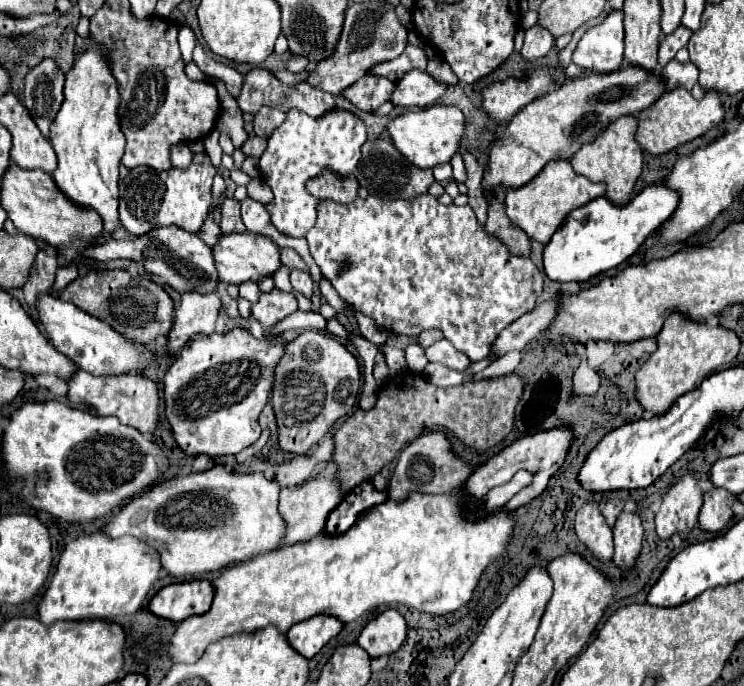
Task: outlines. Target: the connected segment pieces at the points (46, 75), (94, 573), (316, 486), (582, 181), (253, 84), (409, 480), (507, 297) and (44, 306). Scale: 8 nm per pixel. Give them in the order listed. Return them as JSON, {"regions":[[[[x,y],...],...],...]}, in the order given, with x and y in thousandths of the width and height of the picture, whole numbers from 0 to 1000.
{"regions":[[[[66,86],[55,89],[34,112],[31,150],[60,200],[66,200],[66,182],[85,150],[85,121],[87,115],[77,109],[77,98]]],[[[138,777],[109,780],[90,792],[77,829],[52,876],[50,894],[58,908],[82,904],[147,902],[181,894],[195,867],[214,844],[216,818],[206,797],[179,783],[147,786]]],[[[429,692],[426,698],[402,707],[402,710],[386,710],[375,716],[375,751],[383,759],[383,783],[380,792],[383,794],[397,794],[397,792],[410,792],[415,786],[421,786],[423,780],[429,780],[437,768],[440,751],[448,745],[448,739],[453,739],[453,733],[458,730],[458,713],[453,704],[453,695],[448,698],[437,698],[434,692]]],[[[749,232],[749,235],[741,235],[738,241],[733,241],[727,246],[727,252],[719,261],[714,261],[708,270],[703,270],[698,276],[684,276],[679,284],[679,308],[681,308],[687,328],[703,334],[711,348],[735,357],[741,343],[749,337],[749,331],[757,325],[757,319],[770,305],[776,305],[808,284],[813,284],[813,267],[797,267],[797,264],[776,255],[765,235]]],[[[337,101],[332,109],[329,109],[329,118],[324,124],[324,136],[319,138],[319,156],[324,159],[324,165],[337,165],[343,168],[353,153],[359,156],[370,156],[370,159],[378,159],[378,162],[388,162],[388,159],[405,159],[410,162],[413,168],[418,171],[434,171],[440,162],[448,162],[450,159],[450,144],[448,138],[437,138],[431,130],[423,130],[423,127],[415,127],[415,124],[394,124],[394,127],[383,127],[364,103],[359,101]]],[[[571,631],[536,660],[520,722],[528,730],[544,730],[550,719],[571,719],[571,722],[606,719],[609,713],[622,707],[622,701],[630,695],[633,687],[636,678],[628,678],[625,672],[620,672],[606,660],[606,649],[595,631]]],[[[577,281],[534,293],[515,293],[496,284],[469,299],[453,299],[442,290],[431,293],[426,325],[413,340],[413,351],[431,401],[480,453],[534,488],[560,491],[577,477],[590,477],[598,494],[633,526],[652,523],[673,480],[711,456],[730,424],[730,401],[716,380],[684,372],[676,354],[652,343],[630,299],[598,302]]],[[[55,430],[55,436],[50,439],[50,453],[52,471],[58,474],[58,485],[66,494],[66,500],[112,541],[120,541],[125,547],[187,544],[208,523],[208,517],[195,503],[181,503],[171,497],[168,491],[149,483],[144,471],[125,465],[98,442],[87,442],[85,436],[74,436],[69,430]]]]}

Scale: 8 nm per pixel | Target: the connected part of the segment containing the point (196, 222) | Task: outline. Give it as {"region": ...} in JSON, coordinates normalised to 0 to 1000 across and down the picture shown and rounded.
{"region":[[[265,223],[251,246],[208,249],[198,241],[181,243],[163,267],[160,316],[163,328],[179,343],[195,343],[211,331],[238,328],[254,340],[265,340],[278,316],[284,299],[284,267],[292,246],[284,241],[278,223]]]}

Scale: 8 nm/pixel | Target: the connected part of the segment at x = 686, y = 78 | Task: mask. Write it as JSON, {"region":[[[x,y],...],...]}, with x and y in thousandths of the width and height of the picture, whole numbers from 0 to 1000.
{"region":[[[910,86],[899,89],[897,98],[888,103],[891,115],[894,115],[894,130],[907,130],[907,127],[921,127],[923,133],[929,133],[929,127],[937,121],[937,98],[931,98],[929,92],[913,92]]]}

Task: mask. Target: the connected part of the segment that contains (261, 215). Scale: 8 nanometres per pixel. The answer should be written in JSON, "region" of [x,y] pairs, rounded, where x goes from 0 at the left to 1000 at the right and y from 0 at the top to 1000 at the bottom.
{"region":[[[332,287],[324,296],[324,319],[327,319],[329,334],[335,340],[364,345],[375,360],[391,360],[394,348],[391,345],[380,345],[375,337],[370,337],[367,325],[362,325],[362,310],[356,308],[353,296],[345,296],[345,293]]]}

